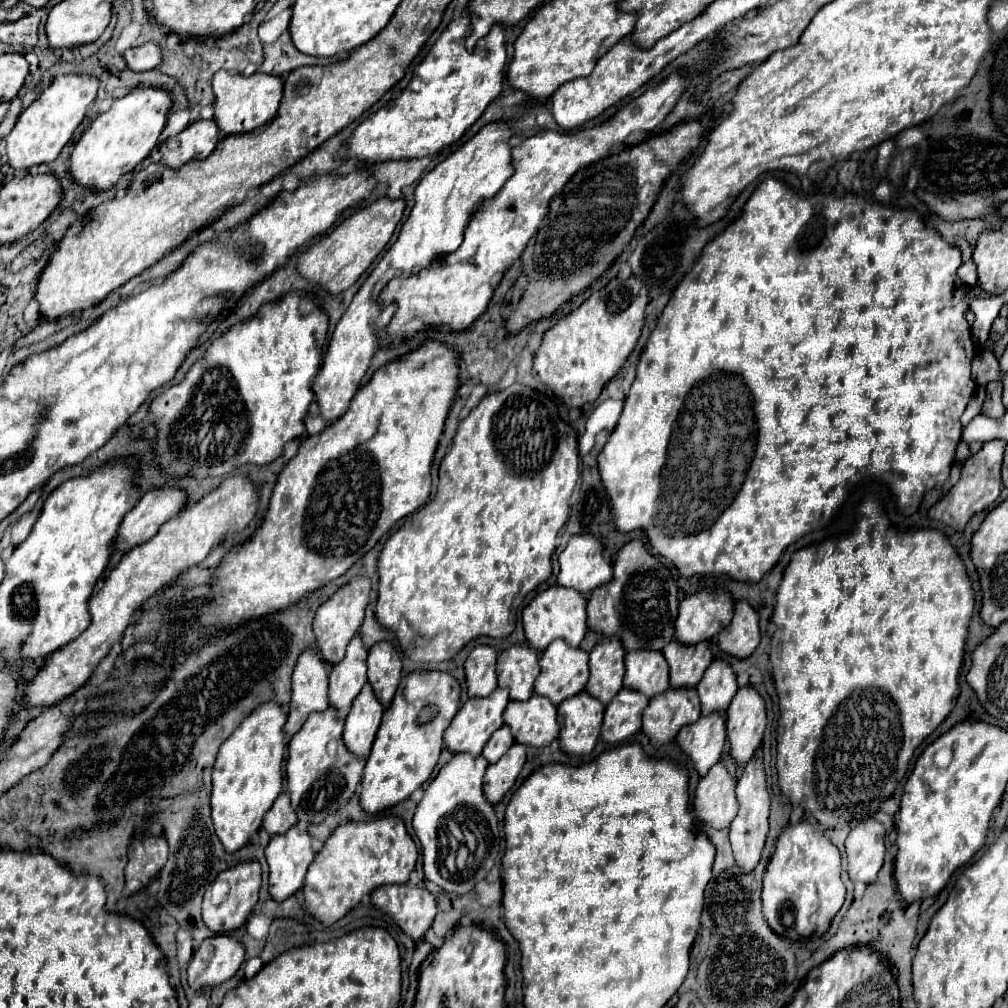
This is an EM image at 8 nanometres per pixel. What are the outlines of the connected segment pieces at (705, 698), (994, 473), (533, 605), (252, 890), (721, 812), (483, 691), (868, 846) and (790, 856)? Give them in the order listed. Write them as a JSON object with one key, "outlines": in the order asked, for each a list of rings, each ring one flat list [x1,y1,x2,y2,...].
{"outlines":[[[722,658,712,660,712,664,704,672,704,676,702,676,700,684,696,686,696,690,700,694,702,714,708,714,712,710,724,712,728,708,732,696,738,690,736,674,734,674,732,666]],[[990,442,984,444,980,452,976,452,972,458,968,458,962,464,962,478,958,480,956,486,950,488,950,492,930,508,930,518,940,520,956,530,962,530,966,522,972,518,972,514,986,510,996,502,1002,490,1002,480,1000,480,1000,466,1002,466,1002,454,1004,454,1002,442]],[[550,586,548,590,538,592,530,604,522,610,524,620,524,634,526,642,536,650,546,650,548,644,556,638,564,638,570,646,578,646,586,634,586,596,578,590,564,588,564,586]],[[258,860,240,862,240,866,232,866,232,870,224,870,218,880,228,882,230,892,222,904,212,904,210,898,204,900,202,916,206,926,214,934,226,934,230,930,240,928,250,916,254,904,258,902,258,892,262,884,262,870]],[[720,760,696,788,694,808,702,822,712,828,730,826,734,816,738,814,738,800,736,800,736,778,728,772,726,764]],[[488,644,476,646,464,668,466,668,466,684,468,684,468,694,470,696,488,696,496,686,496,650]],[[862,818,846,838,848,876,852,882,874,882,884,862,884,826,874,818]],[[812,818,786,824,774,844,774,854,764,874,762,906,768,926,790,940,822,936,836,912,844,904,846,886,842,882,840,850]]]}

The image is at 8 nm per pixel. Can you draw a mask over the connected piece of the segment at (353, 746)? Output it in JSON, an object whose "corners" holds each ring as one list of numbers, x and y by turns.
{"corners":[[366,682,356,700,352,702,344,724,344,742,350,752,358,756,368,756,376,730,380,726,382,712,384,706,374,698,374,690,370,682]]}

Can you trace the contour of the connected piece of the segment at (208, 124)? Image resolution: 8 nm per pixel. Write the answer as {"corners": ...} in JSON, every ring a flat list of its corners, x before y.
{"corners":[[196,120,176,138,180,146,176,150,164,150,160,158,160,164,172,170,178,170,192,160,208,158,216,148,216,142,220,140,220,132,214,120]]}

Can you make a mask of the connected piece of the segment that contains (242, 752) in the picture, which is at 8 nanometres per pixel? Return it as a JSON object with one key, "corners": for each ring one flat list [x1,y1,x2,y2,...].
{"corners":[[276,702,258,706,224,740,212,772,212,820,214,830,226,850,240,850,262,826,264,814,282,792,282,762,286,754,284,734,286,714]]}

